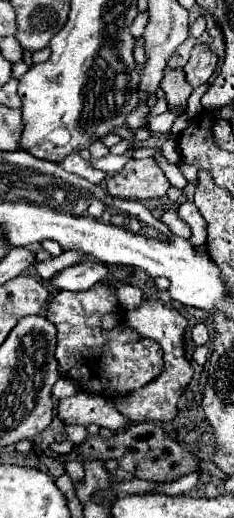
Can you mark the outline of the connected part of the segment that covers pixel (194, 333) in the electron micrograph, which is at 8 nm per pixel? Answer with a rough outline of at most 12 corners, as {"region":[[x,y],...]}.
{"region":[[195,324],[191,340],[195,346],[203,346],[209,340],[207,326]]}

